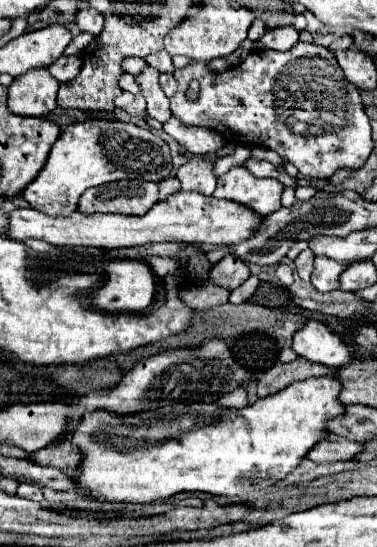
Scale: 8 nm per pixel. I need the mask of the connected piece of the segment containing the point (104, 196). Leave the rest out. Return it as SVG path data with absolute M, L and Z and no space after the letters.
M122 180L122 182L110 182L104 186L88 188L80 196L78 210L86 216L98 214L98 212L142 216L158 200L160 200L158 186L154 182Z

